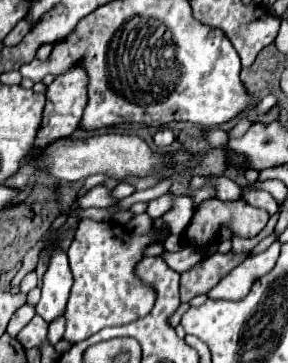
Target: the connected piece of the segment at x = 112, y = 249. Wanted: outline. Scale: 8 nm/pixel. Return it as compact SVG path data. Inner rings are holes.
M82 219L76 237L68 249L68 261L74 275L70 301L66 307L66 333L64 339L78 343L94 335L96 331L112 325L126 325L134 319L145 317L156 301L154 289L138 281L136 265L144 257L144 249L160 239L162 233L170 233L162 219L152 221L152 233L130 235L124 233L120 223Z

